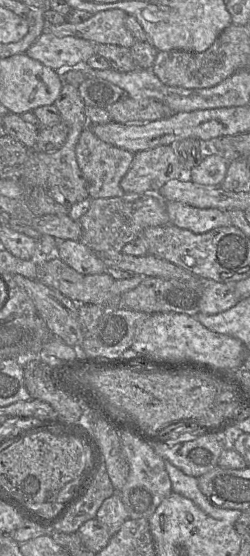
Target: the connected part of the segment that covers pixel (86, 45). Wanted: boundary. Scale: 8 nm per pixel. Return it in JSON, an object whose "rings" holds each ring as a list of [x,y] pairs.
{"rings":[[[45,30],[25,53],[46,67],[62,72],[86,63],[95,54],[95,44],[75,37],[58,37]]]}

